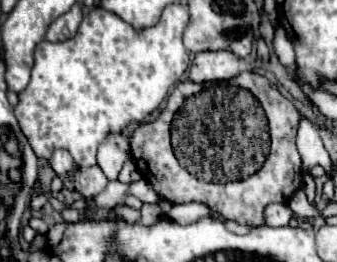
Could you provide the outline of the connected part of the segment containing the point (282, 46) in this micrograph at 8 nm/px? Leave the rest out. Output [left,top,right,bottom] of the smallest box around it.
[273,26,295,74]

